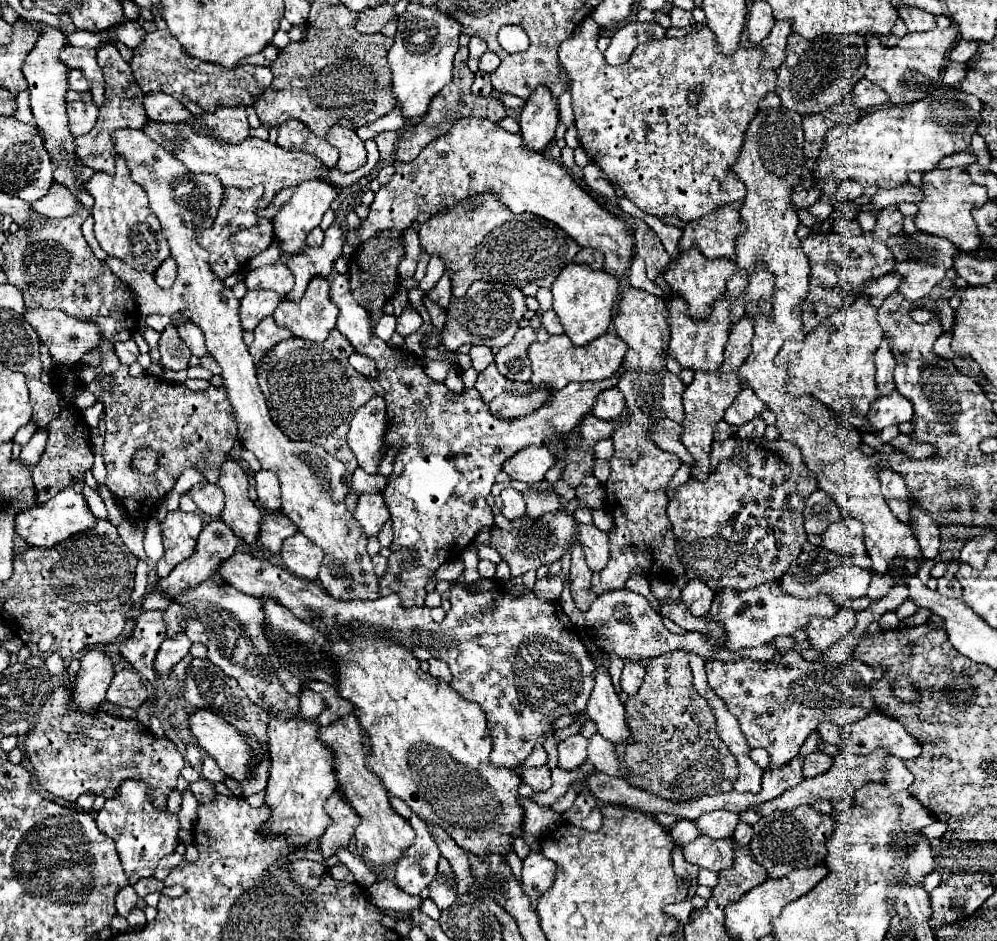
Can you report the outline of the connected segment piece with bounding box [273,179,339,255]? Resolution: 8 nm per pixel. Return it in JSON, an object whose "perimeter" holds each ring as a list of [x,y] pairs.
{"perimeter":[[[313,179],[313,181],[305,181],[297,187],[295,195],[277,211],[277,215],[273,217],[273,225],[275,225],[275,239],[281,243],[281,249],[285,253],[299,253],[305,247],[305,237],[311,229],[315,229],[321,223],[323,213],[329,209],[329,205],[333,203],[333,199],[339,195],[339,189],[333,187],[327,181],[321,179]]]}

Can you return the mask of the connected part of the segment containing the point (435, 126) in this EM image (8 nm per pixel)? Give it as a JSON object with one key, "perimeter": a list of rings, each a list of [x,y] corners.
{"perimeter":[[[459,47],[457,55],[455,55],[455,69],[453,69],[453,81],[449,85],[445,85],[445,89],[441,89],[441,93],[437,93],[437,97],[433,97],[427,115],[413,127],[401,133],[399,141],[397,141],[397,151],[395,151],[395,161],[401,163],[411,163],[425,145],[429,145],[433,139],[443,137],[451,125],[459,119],[465,117],[477,117],[477,119],[489,119],[493,123],[497,123],[499,119],[505,117],[505,107],[493,99],[493,97],[473,97],[471,95],[471,83],[473,83],[473,71],[467,67],[467,57],[469,57],[469,49],[467,47]]]}

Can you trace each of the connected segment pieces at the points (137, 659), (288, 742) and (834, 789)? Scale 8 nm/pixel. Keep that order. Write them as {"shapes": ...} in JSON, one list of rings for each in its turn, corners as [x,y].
{"shapes":[[[[145,611],[137,617],[133,635],[121,645],[121,655],[151,683],[157,683],[153,669],[155,653],[165,639],[165,611]]],[[[301,689],[297,697],[299,711],[295,713],[295,717],[283,719],[273,711],[269,713],[267,735],[271,751],[271,771],[265,789],[265,805],[271,809],[271,819],[263,831],[283,833],[291,839],[291,845],[303,847],[307,841],[319,839],[331,821],[323,807],[329,795],[337,791],[337,777],[333,767],[333,749],[319,739],[317,717],[325,711],[325,701],[309,689]]],[[[877,749],[877,751],[867,753],[867,755],[851,755],[851,753],[839,755],[829,771],[825,771],[825,773],[813,777],[813,779],[803,779],[801,785],[785,791],[781,797],[777,797],[777,799],[773,799],[773,801],[767,801],[767,803],[757,805],[755,809],[757,809],[761,815],[769,815],[769,813],[775,811],[775,809],[789,811],[789,809],[795,809],[795,807],[799,807],[799,805],[811,805],[811,803],[817,801],[817,799],[827,799],[827,801],[831,801],[831,799],[837,799],[837,797],[853,797],[855,791],[861,789],[863,785],[867,785],[867,783],[879,783],[879,781],[885,777],[885,773],[887,773],[887,769],[885,769],[887,757],[891,757],[891,753],[889,753],[887,749]]]]}

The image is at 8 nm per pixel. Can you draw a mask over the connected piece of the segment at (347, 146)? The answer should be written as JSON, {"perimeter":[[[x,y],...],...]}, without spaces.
{"perimeter":[[[333,127],[327,137],[325,137],[333,147],[339,149],[339,163],[337,163],[337,169],[343,171],[343,173],[351,173],[355,169],[359,169],[365,159],[367,159],[367,153],[365,153],[365,147],[363,147],[363,141],[357,137],[355,131],[349,131],[349,129],[341,129],[341,127]]]}

